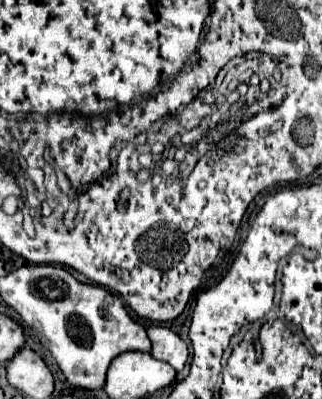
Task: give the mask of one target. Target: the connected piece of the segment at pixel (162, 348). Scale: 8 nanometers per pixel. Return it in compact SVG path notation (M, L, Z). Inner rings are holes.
M157 325L157 327L149 327L147 329L147 335L153 343L153 349L151 349L151 355L159 361L165 361L169 363L173 369L181 371L185 361L187 361L187 345L167 327L163 325Z

